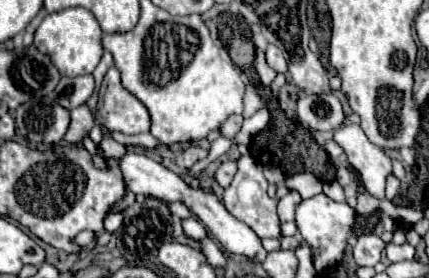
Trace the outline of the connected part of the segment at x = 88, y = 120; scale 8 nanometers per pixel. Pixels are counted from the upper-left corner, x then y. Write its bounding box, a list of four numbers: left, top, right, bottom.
[65,104,95,144]

